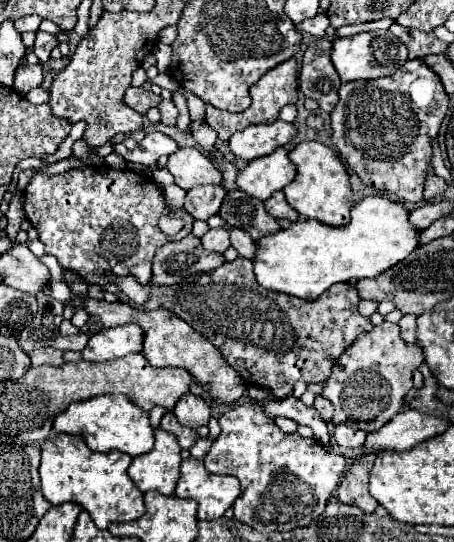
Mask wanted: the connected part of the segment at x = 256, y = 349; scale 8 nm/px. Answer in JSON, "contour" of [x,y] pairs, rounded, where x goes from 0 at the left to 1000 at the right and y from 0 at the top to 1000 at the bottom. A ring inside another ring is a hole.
{"contour":[[[524,472],[515,483],[498,483],[498,491],[485,491],[463,502],[441,502],[414,513],[410,524],[388,528],[335,528],[330,546],[322,554],[317,572],[339,572],[339,561],[352,561],[357,568],[374,572],[405,594],[414,594],[432,613],[449,616],[493,657],[493,664],[529,690],[529,697],[542,708],[581,712],[599,723],[608,738],[643,731],[643,712],[656,701],[683,705],[718,705],[736,672],[749,661],[749,649],[758,649],[771,631],[784,627],[789,616],[815,613],[824,601],[811,594],[811,587],[789,579],[789,539],[784,531],[771,531],[767,524],[740,524],[727,528],[722,539],[714,539],[705,550],[678,557],[661,550],[643,550],[617,539],[581,535],[568,528],[555,483]]]}

